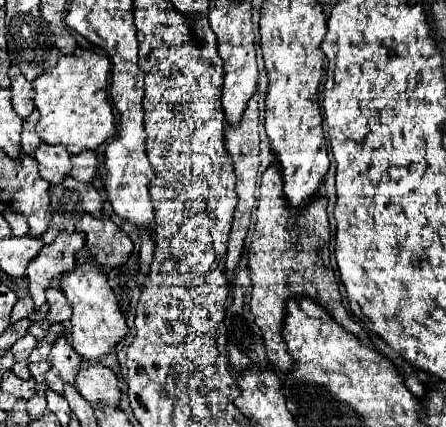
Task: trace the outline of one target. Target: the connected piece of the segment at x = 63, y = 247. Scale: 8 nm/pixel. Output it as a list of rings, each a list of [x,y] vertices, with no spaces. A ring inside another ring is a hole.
[[[61,232],[53,244],[45,246],[43,252],[31,260],[27,266],[27,280],[35,308],[45,304],[45,290],[51,286],[51,280],[75,268],[75,254],[81,250],[81,242],[85,242],[81,232]]]

